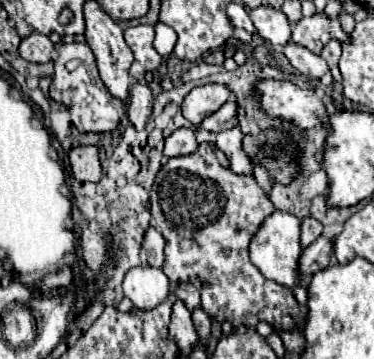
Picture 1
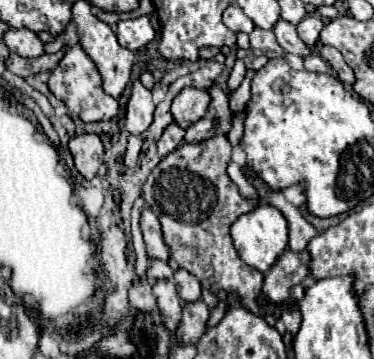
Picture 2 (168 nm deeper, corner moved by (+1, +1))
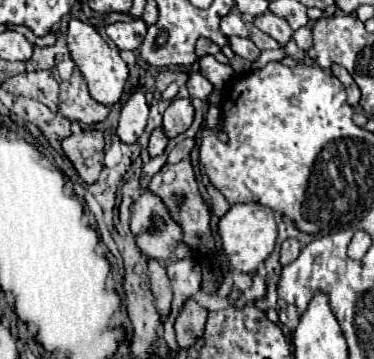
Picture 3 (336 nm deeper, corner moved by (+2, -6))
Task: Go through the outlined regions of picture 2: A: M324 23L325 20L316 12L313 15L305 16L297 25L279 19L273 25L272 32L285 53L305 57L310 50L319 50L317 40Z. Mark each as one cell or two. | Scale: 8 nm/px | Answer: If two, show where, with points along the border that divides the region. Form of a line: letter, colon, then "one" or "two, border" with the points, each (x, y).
A: two, border (296, 25), (295, 29), (298, 37), (310, 49)

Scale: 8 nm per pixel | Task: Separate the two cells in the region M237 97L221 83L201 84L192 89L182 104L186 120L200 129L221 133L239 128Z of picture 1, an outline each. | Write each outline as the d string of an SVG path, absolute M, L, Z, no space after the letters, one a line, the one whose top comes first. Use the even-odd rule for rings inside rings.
M221 83L201 84L192 89L182 104L182 113L186 120L199 126L206 117L216 113L228 99L232 91Z
M231 96L216 113L212 113L210 117L206 117L199 125L200 129L221 133L227 129L239 128L238 125L238 109L240 109L239 101L236 96Z

